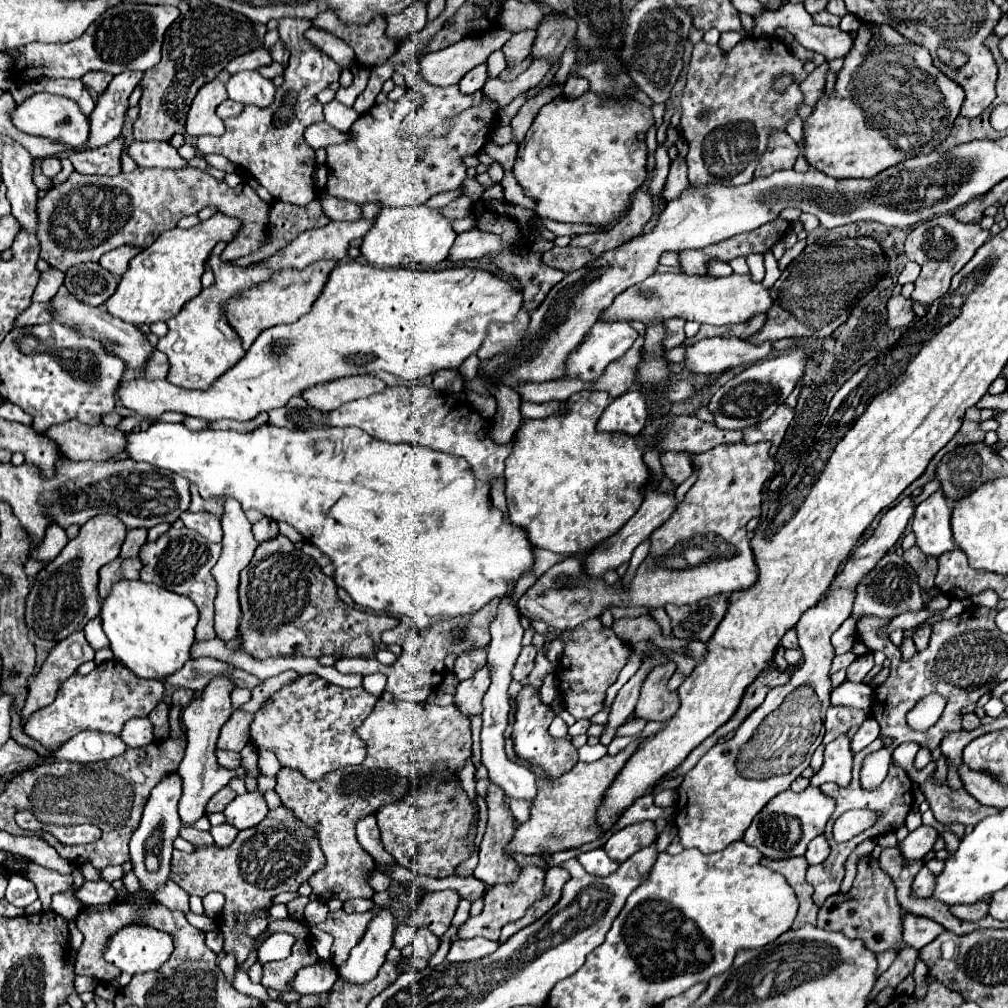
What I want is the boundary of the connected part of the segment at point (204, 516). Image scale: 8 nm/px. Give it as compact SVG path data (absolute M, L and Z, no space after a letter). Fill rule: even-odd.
M182 513L180 519L184 521L184 525L188 529L200 533L208 541L220 543L220 537L222 537L222 533L220 533L220 521L212 513Z

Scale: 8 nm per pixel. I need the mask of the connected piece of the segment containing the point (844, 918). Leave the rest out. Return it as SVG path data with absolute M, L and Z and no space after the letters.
M864 855L858 861L858 873L854 885L848 893L830 895L818 911L818 927L828 931L840 931L850 939L862 939L868 949L880 953L884 949L900 949L902 943L902 915L900 905L896 901L896 887L888 873L884 873L878 865L878 859L872 855Z

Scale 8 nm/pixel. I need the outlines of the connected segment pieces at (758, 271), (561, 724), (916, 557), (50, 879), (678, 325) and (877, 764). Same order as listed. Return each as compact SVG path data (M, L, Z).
M758 253L748 255L748 257L746 257L746 263L748 263L748 267L750 267L752 279L754 279L754 281L762 281L762 279L764 279L764 259L762 259L762 255L758 255Z
M556 716L548 728L548 732L554 738L564 738L567 735L568 726L562 718Z
M912 547L912 549L906 549L904 551L904 561L916 569L918 577L920 577L920 585L924 591L932 589L934 587L934 579L936 579L936 573L938 573L938 557L928 557L924 555L920 549Z
M30 863L24 867L24 871L20 871L20 875L28 877L34 885L36 885L38 897L42 901L42 911L50 909L50 899L54 893L62 893L68 891L74 883L72 875L62 875L58 871L46 869L42 865Z
M680 317L666 321L666 329L668 329L668 335L664 339L666 349L672 349L672 347L678 347L678 345L684 343L684 339L686 339L684 325L686 325L686 319L680 319Z
M884 747L880 753L872 753L864 759L860 771L860 783L864 789L874 789L878 787L884 777L888 775L890 763L892 763L892 753L888 753L890 749Z

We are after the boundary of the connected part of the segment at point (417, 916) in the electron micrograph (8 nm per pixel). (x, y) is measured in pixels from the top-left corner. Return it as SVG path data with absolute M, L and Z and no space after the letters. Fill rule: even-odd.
M450 889L426 893L416 911L412 913L410 923L414 927L428 927L436 937L442 937L450 927L450 919L456 911L458 901L458 893Z

